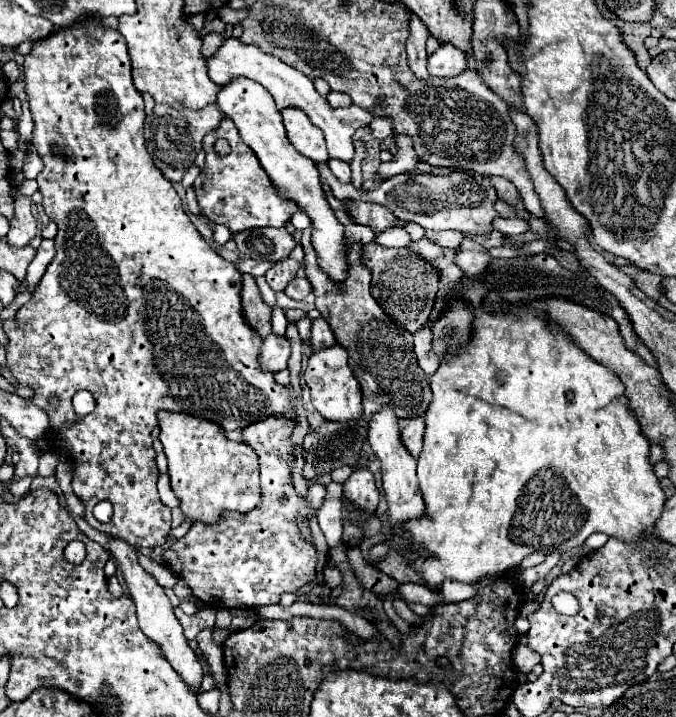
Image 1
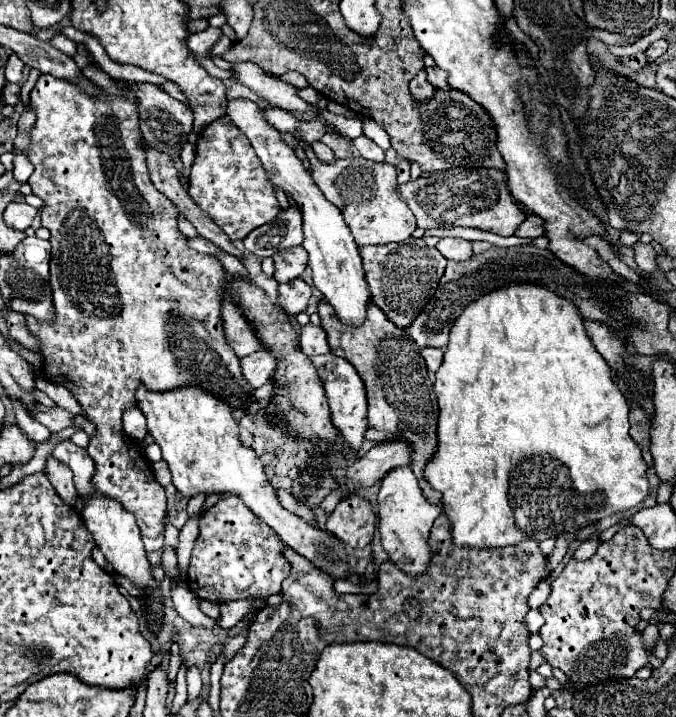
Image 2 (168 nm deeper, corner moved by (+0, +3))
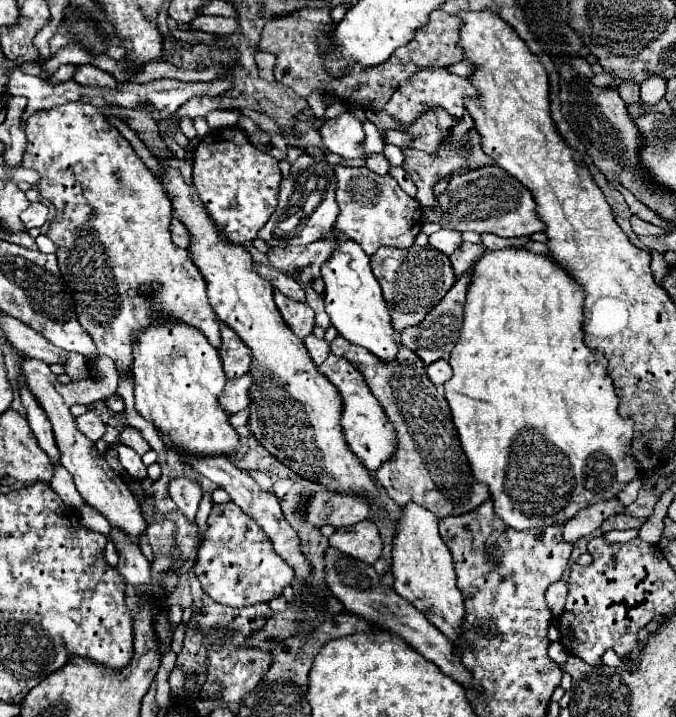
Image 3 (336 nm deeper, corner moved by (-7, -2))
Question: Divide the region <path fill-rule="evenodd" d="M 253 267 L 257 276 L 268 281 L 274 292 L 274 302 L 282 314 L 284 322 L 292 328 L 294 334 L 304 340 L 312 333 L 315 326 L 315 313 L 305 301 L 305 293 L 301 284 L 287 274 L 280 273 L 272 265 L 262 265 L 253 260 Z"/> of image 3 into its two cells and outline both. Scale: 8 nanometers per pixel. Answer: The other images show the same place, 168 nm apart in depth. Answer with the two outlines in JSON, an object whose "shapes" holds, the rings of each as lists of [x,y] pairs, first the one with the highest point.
{"shapes":[[[[253,260],[253,267],[256,270],[257,276],[268,281],[272,288],[282,292],[283,296],[290,297],[291,300],[305,300],[305,293],[302,290],[301,284],[292,277],[280,273],[279,269],[272,267],[270,264],[262,265],[262,263],[255,260]]],[[[275,290],[274,302],[276,302],[284,322],[292,328],[300,340],[304,340],[312,333],[315,326],[315,313],[305,300],[291,300],[290,297],[283,296],[282,292]]]]}

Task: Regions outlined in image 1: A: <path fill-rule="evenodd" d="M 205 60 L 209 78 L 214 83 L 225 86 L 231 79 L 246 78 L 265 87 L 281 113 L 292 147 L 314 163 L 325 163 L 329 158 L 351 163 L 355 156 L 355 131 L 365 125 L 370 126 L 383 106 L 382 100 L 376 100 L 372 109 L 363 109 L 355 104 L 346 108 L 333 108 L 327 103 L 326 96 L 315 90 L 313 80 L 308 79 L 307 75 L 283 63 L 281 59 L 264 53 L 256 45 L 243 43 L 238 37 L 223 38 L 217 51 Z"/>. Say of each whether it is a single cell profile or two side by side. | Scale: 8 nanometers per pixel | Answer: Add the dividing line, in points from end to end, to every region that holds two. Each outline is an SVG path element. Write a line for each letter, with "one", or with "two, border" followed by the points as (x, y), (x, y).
A: two, border (280, 111), (287, 106), (298, 107), (323, 134), (325, 148), (330, 157)

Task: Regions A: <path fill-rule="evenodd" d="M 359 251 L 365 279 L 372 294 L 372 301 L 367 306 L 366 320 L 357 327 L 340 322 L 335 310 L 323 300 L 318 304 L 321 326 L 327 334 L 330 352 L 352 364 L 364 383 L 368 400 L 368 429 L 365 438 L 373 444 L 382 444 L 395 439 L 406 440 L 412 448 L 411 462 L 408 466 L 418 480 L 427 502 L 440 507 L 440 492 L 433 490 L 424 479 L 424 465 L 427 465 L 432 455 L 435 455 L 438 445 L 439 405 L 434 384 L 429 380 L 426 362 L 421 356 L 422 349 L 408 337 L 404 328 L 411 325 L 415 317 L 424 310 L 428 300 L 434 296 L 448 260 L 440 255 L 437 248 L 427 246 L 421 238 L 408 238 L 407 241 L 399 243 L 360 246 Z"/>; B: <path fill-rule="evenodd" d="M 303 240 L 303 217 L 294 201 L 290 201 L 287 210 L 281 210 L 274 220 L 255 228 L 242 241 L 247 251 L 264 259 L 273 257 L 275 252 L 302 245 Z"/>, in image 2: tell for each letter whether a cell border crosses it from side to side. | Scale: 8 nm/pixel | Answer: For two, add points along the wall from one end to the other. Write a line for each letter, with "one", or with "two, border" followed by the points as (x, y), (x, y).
A: two, border (371, 302), (398, 327), (403, 329)
B: one

